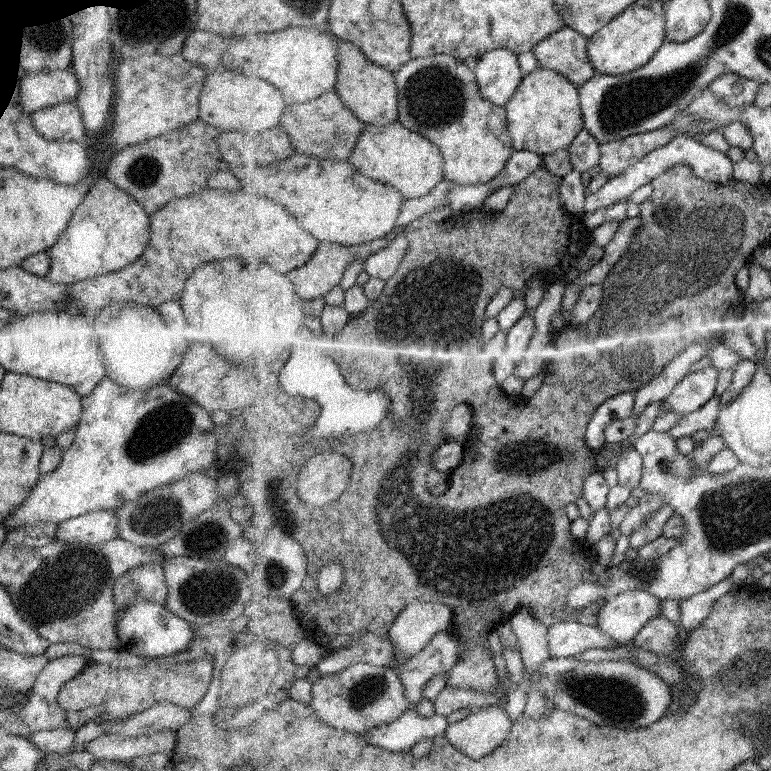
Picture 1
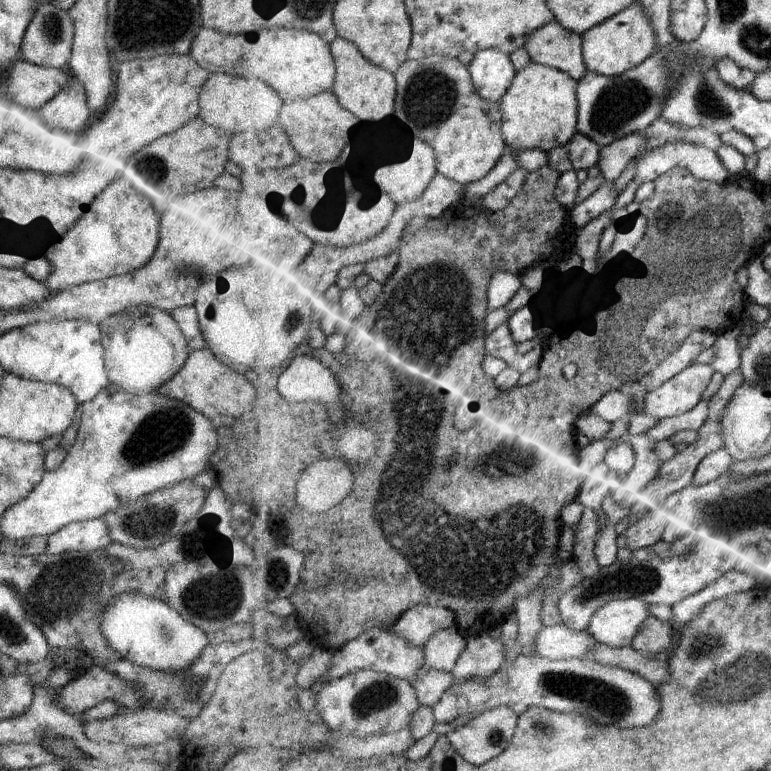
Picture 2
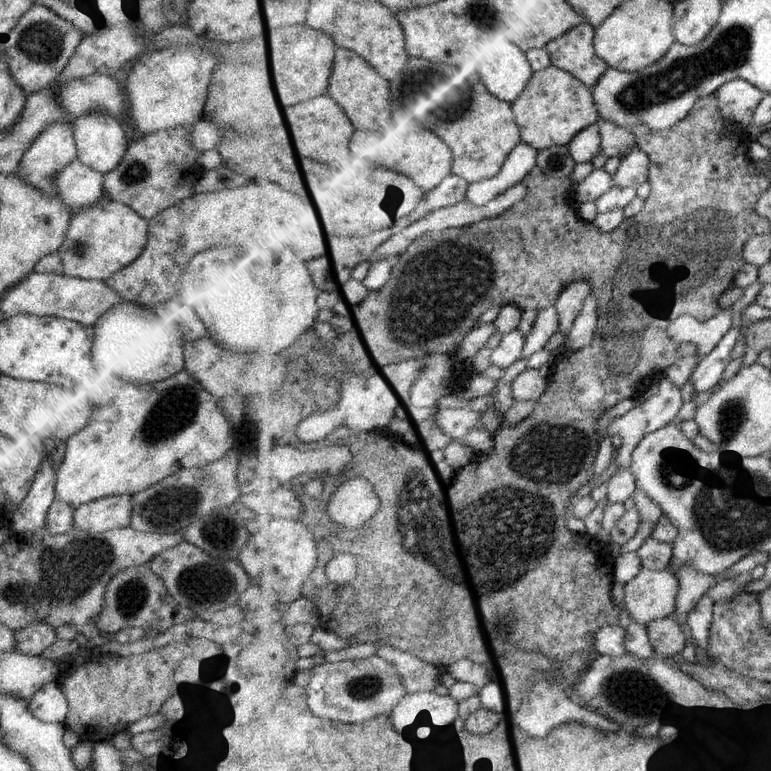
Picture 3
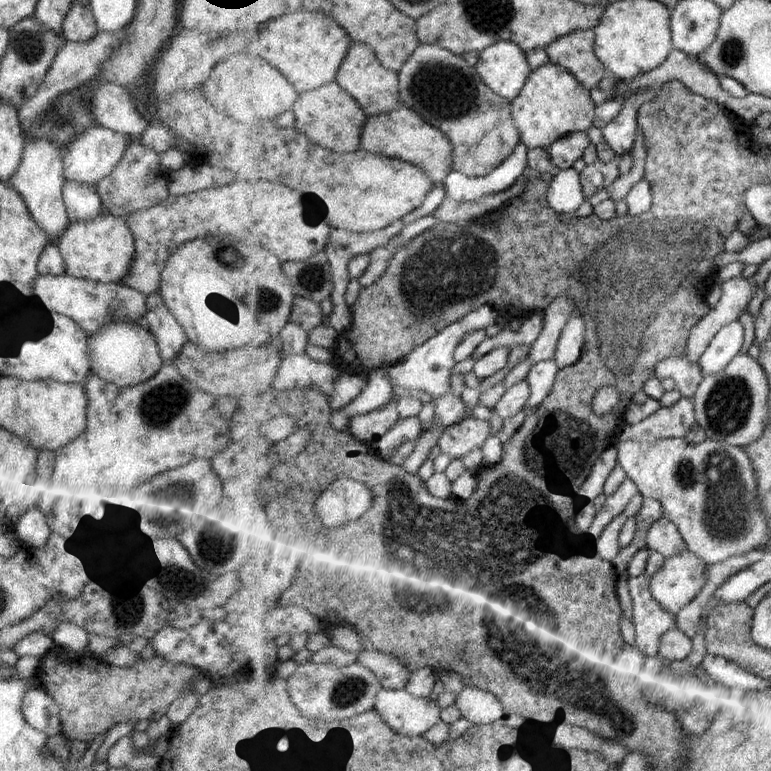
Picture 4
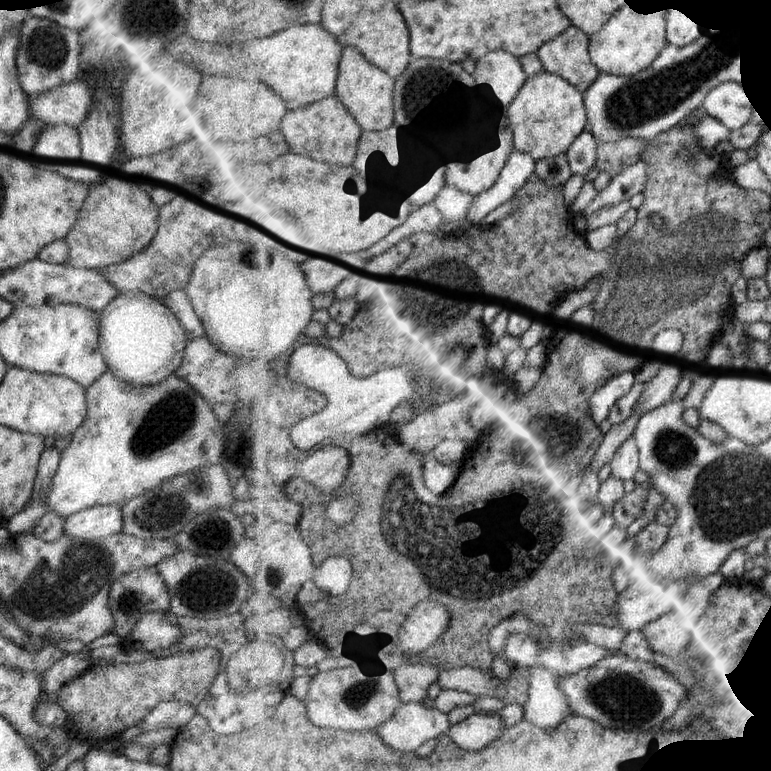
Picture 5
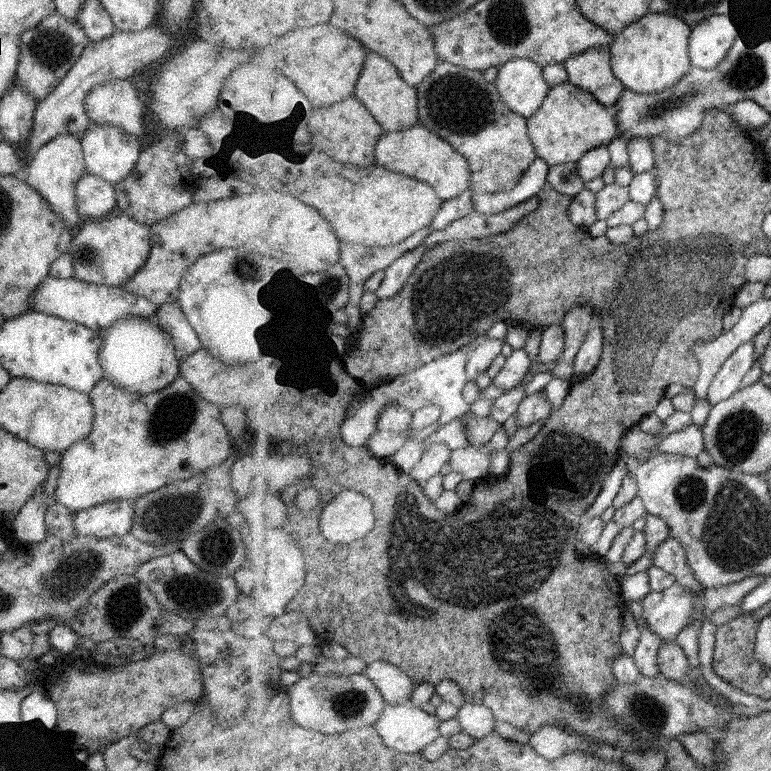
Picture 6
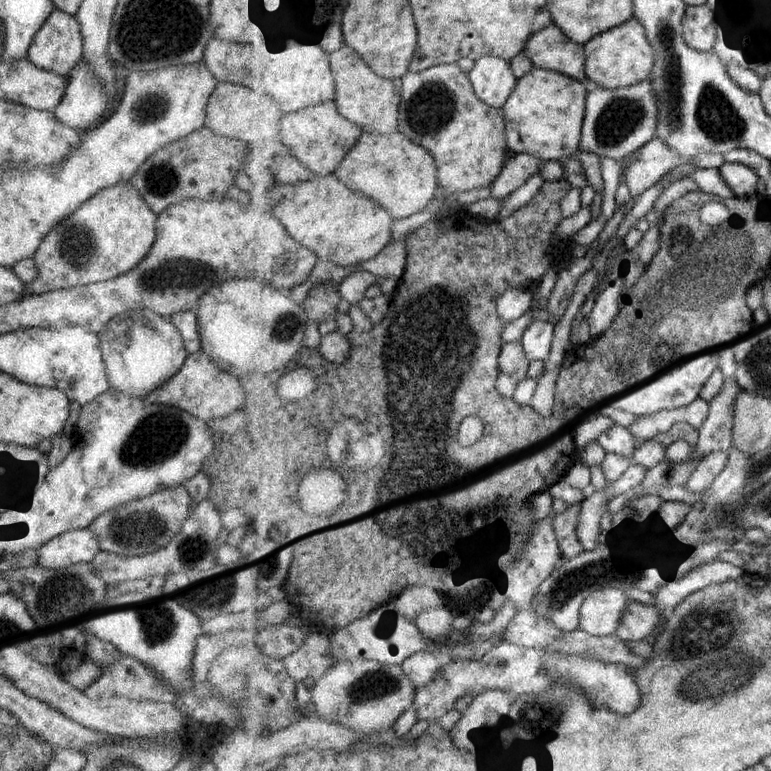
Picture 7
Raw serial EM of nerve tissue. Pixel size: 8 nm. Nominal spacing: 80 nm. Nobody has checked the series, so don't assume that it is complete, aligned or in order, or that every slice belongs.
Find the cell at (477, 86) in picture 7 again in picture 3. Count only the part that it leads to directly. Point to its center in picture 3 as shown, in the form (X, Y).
(506, 71)

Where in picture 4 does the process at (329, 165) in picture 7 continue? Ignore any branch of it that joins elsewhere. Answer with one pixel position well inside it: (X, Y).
(333, 120)

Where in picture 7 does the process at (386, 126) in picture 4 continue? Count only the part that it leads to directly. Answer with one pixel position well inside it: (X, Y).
(402, 177)

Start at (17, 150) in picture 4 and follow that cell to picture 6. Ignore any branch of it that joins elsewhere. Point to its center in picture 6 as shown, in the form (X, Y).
(14, 111)

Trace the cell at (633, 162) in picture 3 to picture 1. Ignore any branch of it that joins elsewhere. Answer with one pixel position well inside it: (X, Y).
(710, 165)

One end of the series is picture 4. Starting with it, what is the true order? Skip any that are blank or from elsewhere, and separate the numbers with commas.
4, 6, 3, 5, 1, 2, 7

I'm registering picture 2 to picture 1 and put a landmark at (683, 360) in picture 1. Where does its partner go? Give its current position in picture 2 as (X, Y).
(674, 357)

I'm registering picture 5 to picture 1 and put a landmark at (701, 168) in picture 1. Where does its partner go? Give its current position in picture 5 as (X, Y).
(699, 174)

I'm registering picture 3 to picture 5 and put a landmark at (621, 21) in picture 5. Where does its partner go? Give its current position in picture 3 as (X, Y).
(626, 17)

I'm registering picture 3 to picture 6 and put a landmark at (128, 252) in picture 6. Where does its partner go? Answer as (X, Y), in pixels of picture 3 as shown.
(119, 248)

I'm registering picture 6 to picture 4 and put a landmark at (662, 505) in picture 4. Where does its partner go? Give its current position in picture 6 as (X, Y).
(670, 524)

